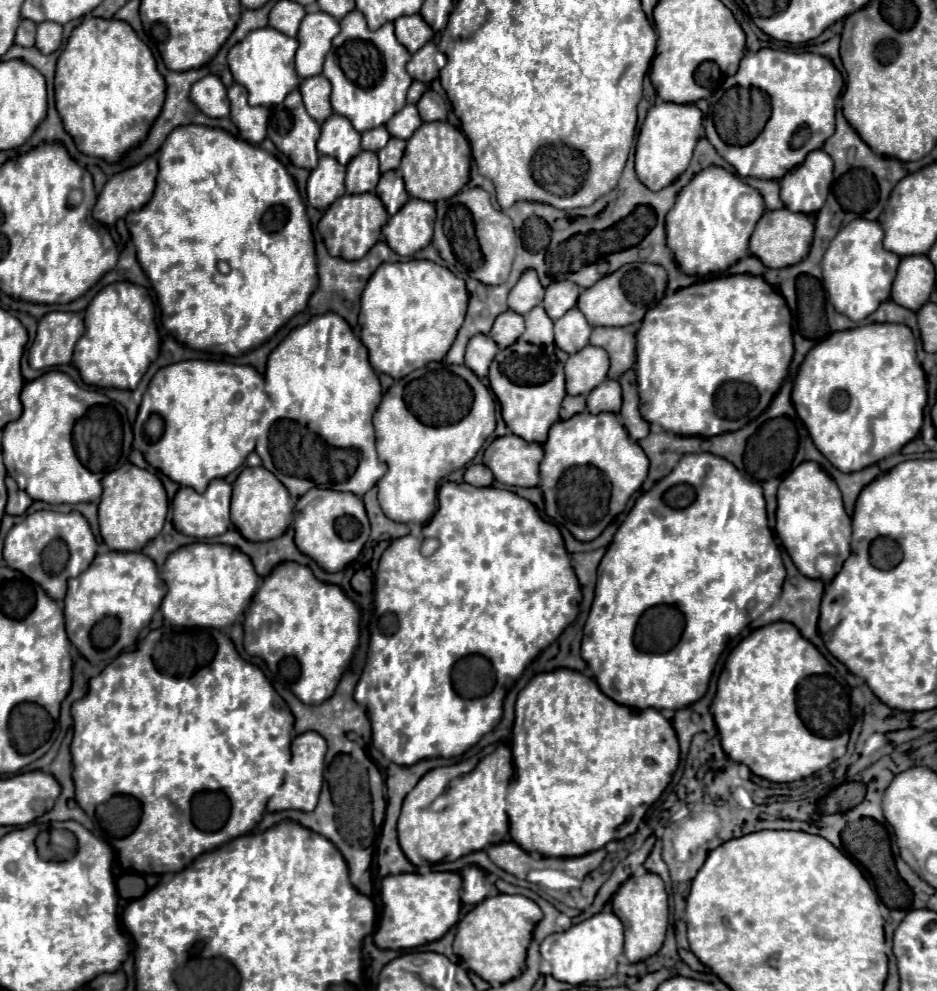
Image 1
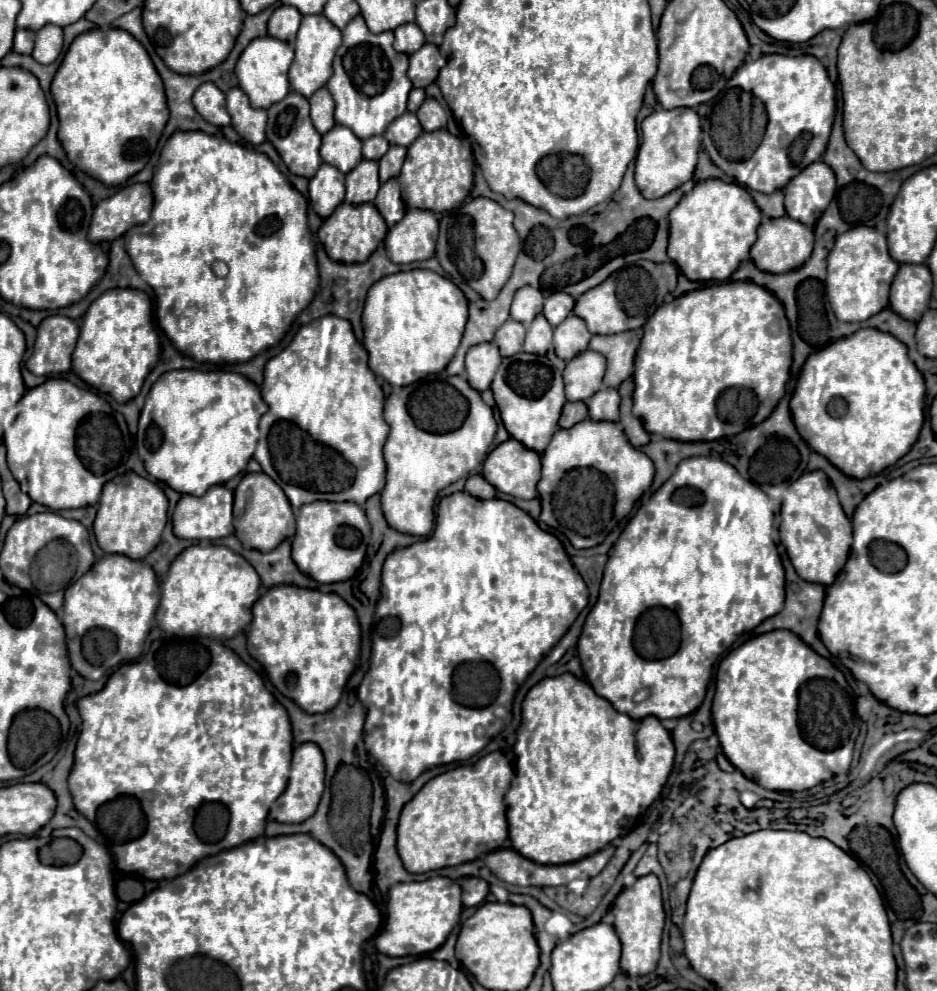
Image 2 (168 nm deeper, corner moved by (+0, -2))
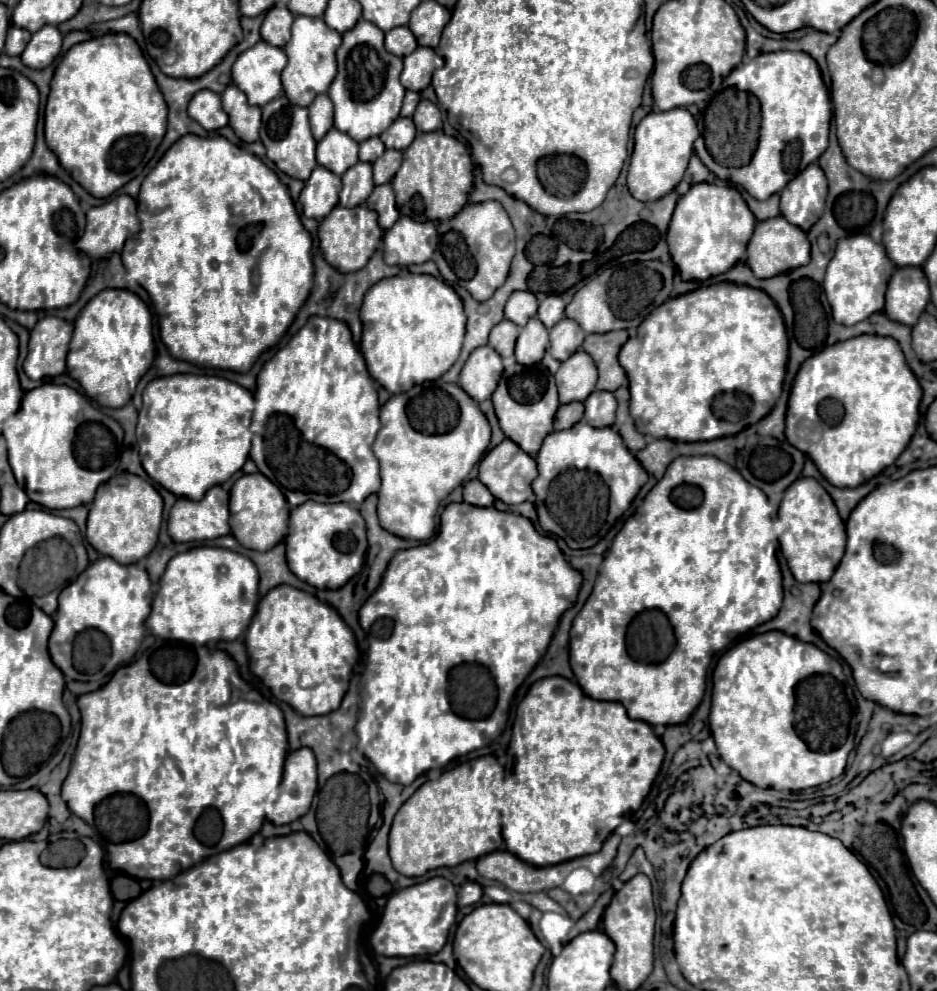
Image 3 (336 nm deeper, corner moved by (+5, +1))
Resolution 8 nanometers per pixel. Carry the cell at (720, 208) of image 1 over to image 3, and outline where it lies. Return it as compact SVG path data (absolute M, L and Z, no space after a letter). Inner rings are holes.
M709 182L693 184L675 206L667 232L669 254L683 280L707 280L727 272L731 266L745 258L745 248L753 228L755 216L737 188Z

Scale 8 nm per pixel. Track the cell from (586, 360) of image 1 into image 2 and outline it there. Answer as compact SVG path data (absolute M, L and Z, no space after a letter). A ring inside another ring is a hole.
M582 351L564 369L564 385L568 401L586 401L600 387L606 371L604 357L596 351Z

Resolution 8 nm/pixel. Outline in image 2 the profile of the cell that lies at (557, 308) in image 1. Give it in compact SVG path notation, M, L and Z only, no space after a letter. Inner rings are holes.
M558 291L558 293L552 293L546 301L544 301L544 317L548 319L548 323L552 327L560 325L574 309L574 299L564 293L564 291Z

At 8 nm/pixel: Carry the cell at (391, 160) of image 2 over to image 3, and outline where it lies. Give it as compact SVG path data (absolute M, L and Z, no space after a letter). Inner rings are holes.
M385 150L385 154L373 162L373 180L375 184L385 184L389 182L395 172L399 170L403 162L403 156L399 150Z

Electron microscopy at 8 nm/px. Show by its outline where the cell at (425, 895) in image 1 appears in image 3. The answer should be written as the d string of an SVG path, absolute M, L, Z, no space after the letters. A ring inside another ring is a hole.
M441 876L407 886L389 896L381 922L371 934L371 946L383 956L429 956L437 954L449 936L449 930L457 916L457 890Z

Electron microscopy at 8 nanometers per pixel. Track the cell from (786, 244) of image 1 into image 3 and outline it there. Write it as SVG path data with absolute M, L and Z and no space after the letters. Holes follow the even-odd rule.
M783 216L757 222L755 232L747 246L747 264L757 278L767 278L767 276L789 272L791 268L799 268L807 264L807 260L809 260L809 240L801 228L795 228Z

